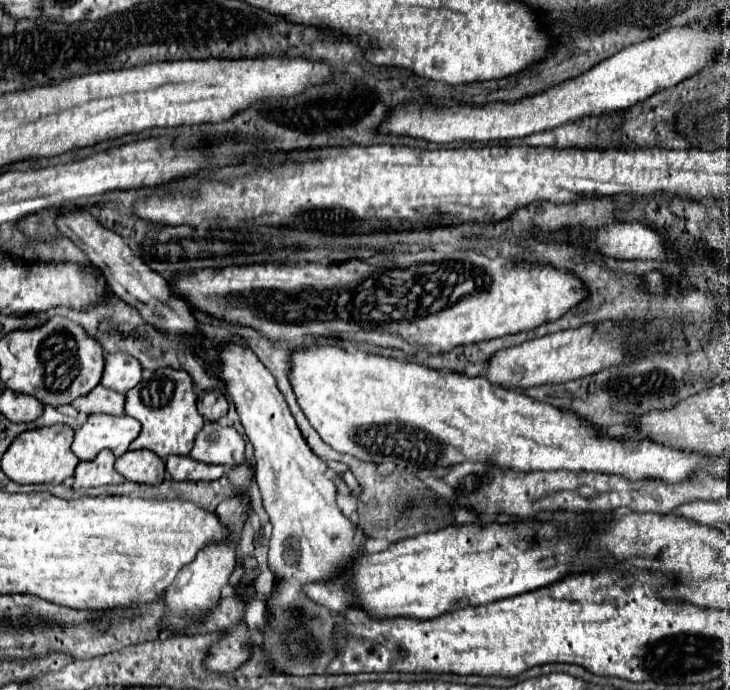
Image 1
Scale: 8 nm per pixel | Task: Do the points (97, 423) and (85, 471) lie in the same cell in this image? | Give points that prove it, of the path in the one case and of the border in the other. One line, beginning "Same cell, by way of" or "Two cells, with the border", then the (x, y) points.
Two cells, with the border (81, 461), (93, 460), (102, 450), (105, 449), (110, 449), (117, 459)

